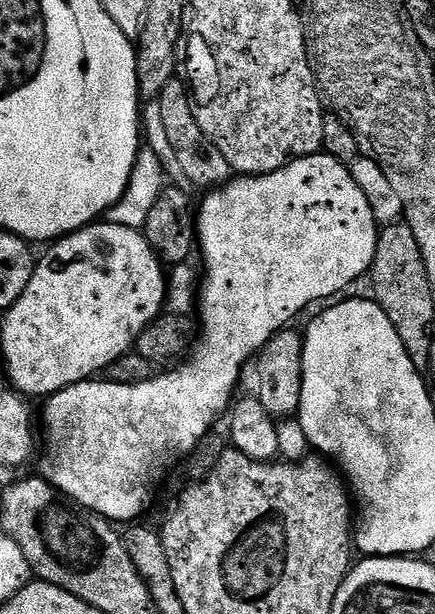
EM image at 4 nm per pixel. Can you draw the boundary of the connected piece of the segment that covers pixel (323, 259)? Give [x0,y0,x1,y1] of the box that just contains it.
[39,154,381,522]

